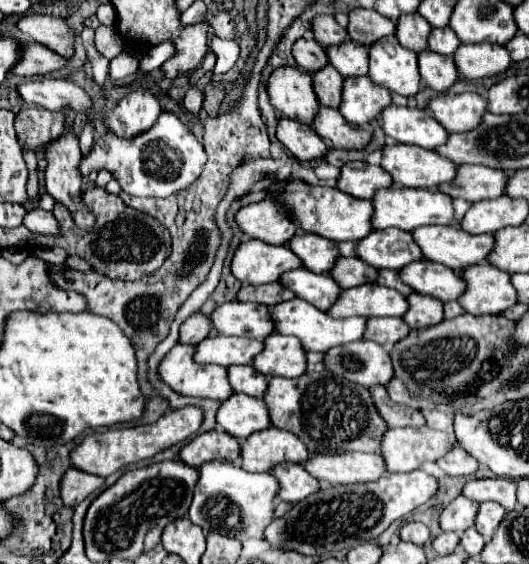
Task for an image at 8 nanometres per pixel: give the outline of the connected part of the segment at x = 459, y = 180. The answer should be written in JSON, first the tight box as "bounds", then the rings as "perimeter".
{"bounds":[439,164,507,202],"perimeter":[[[463,164],[457,168],[457,174],[451,182],[439,184],[439,192],[451,198],[463,198],[467,202],[479,202],[489,198],[499,198],[503,194],[503,186],[507,184],[507,172]]]}

